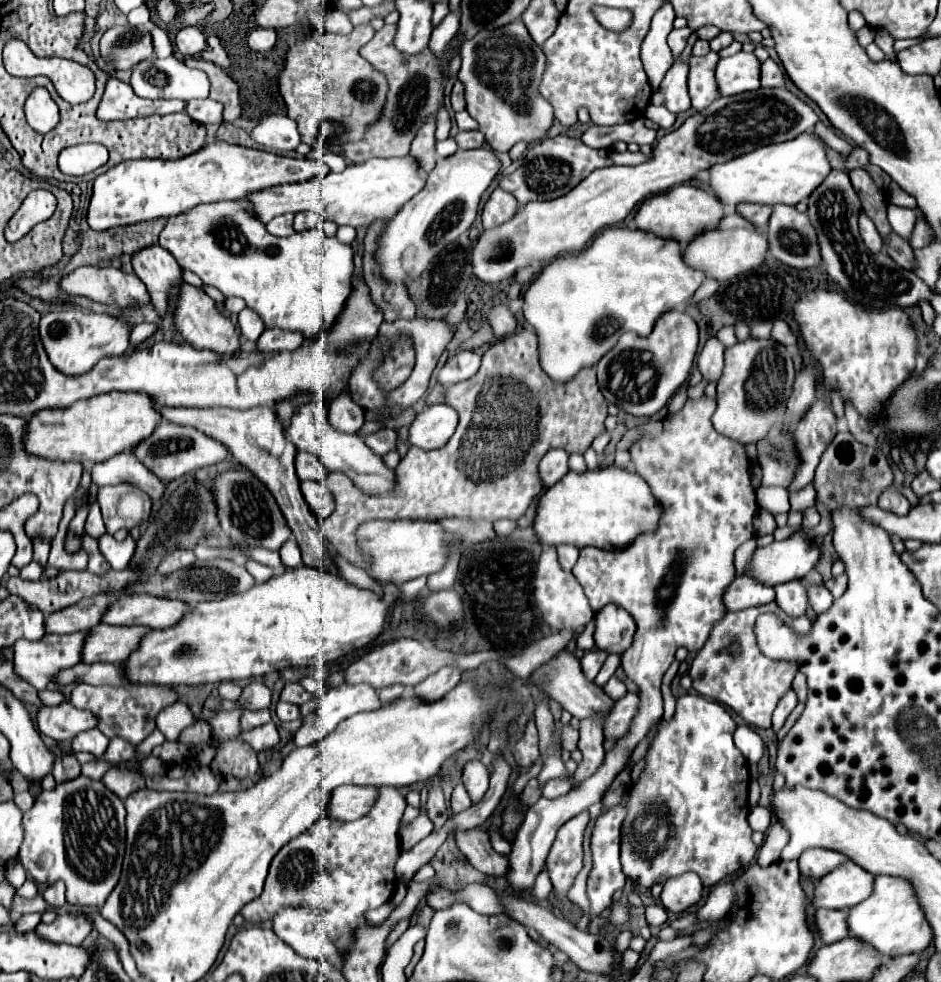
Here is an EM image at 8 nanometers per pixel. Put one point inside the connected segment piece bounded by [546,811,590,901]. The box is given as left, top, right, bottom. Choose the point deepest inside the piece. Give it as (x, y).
(564, 862)

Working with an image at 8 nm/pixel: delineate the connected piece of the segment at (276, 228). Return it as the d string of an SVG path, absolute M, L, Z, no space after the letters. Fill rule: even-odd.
M292 213L278 215L278 217L274 217L270 223L266 223L266 229L268 229L272 235L278 235L278 237L292 235L292 233L294 233L294 229L292 229L292 219L294 219Z

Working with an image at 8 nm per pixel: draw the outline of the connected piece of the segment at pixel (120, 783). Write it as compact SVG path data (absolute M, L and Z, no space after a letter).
M116 767L108 769L102 781L120 799L126 799L130 793L145 787L145 781L141 775L133 770L116 769Z

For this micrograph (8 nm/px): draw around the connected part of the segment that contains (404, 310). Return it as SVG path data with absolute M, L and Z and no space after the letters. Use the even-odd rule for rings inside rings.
M372 223L368 227L368 235L364 239L366 251L364 251L364 281L370 287L370 295L374 305L382 311L384 321L392 323L396 319L412 319L416 313L416 307L412 303L412 299L408 297L406 287L402 285L392 285L392 283L378 283L378 279L374 279L374 261L370 259L370 247L374 247L374 235L378 235L378 231L382 231L382 227L386 227L386 223Z

